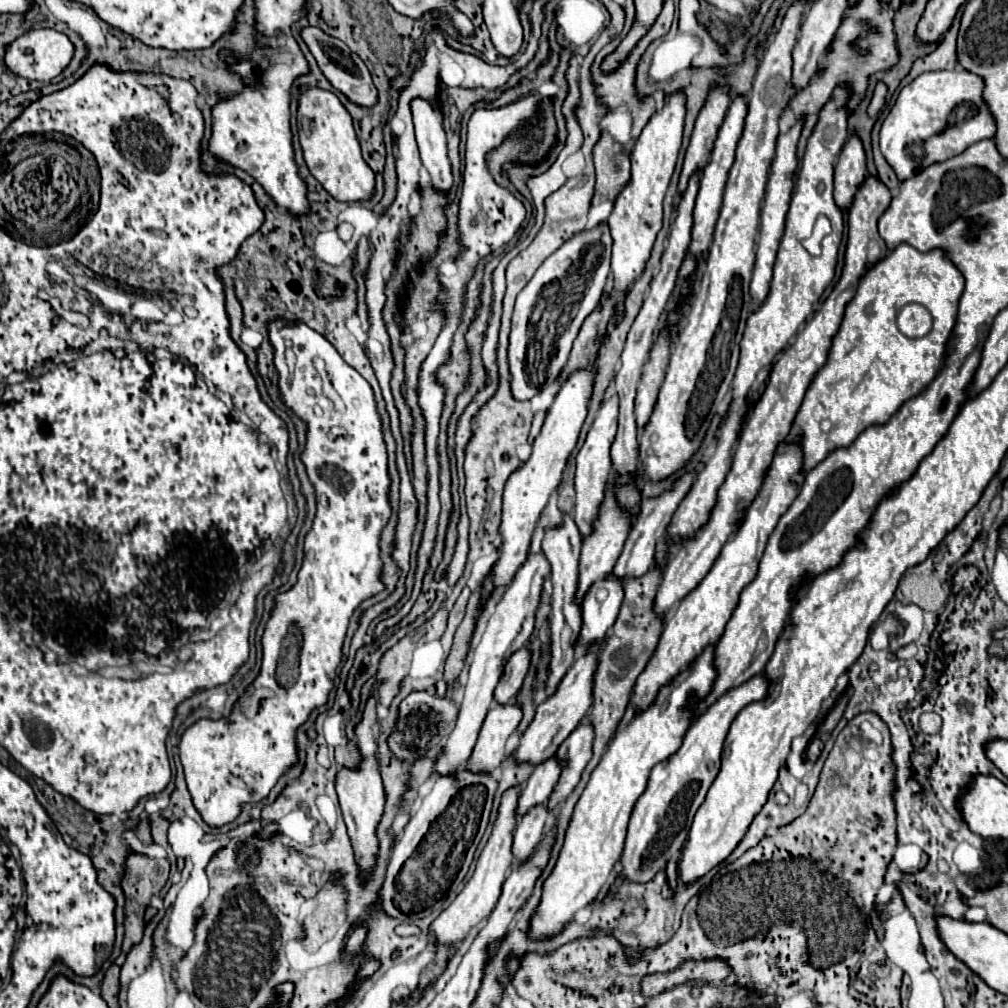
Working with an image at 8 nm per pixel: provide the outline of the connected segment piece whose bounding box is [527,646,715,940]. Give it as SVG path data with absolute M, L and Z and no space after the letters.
M711 646L705 648L705 652L689 670L681 672L669 686L661 688L653 706L639 712L625 726L625 730L621 730L611 740L607 752L593 770L587 788L575 804L559 858L549 878L543 882L541 900L527 926L529 940L545 940L563 932L565 926L573 920L573 914L589 906L597 892L611 880L611 870L623 850L633 804L645 792L653 766L675 754L677 746L681 746L681 734L685 734L691 718L691 714L685 710L689 694L695 692L703 698L705 694L709 694L713 678L715 670Z

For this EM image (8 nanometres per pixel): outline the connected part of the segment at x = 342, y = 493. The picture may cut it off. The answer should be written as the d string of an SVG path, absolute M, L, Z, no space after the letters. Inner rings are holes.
M281 318L281 320L285 320L283 328L273 326L273 332L277 332L277 338L281 336L289 338L291 350L295 354L303 354L303 364L311 364L307 368L303 366L301 374L293 370L293 376L291 376L289 366L283 364L285 354L281 354L281 346L277 346L277 338L271 338L271 346L275 348L275 360L279 370L279 384L277 384L279 396L283 404L291 408L295 416L299 416L307 424L307 440L305 440L305 450L301 452L301 462L305 464L307 476L315 488L317 514L311 530L305 536L305 544L303 544L305 558L297 574L297 584L291 586L287 592L279 592L275 596L275 606L271 610L271 616L267 620L267 626L261 638L263 662L253 684L269 688L273 694L259 702L259 710L253 716L241 716L239 710L233 710L229 716L219 720L201 718L193 726L189 726L181 736L179 758L185 768L187 788L193 796L195 808L199 810L199 814L209 826L223 826L227 822L233 822L239 816L241 802L259 802L261 798L265 798L269 790L275 786L275 782L279 780L279 776L291 764L297 762L295 736L293 736L295 728L307 720L313 708L323 706L327 702L327 694L333 688L335 668L341 662L341 644L345 638L349 618L361 600L383 590L383 584L377 578L381 568L377 542L379 542L379 532L391 514L391 508L387 500L387 488L389 488L387 450L381 434L381 420L375 410L373 390L359 372L355 372L339 358L335 350L335 364L331 362L327 364L327 374L331 378L331 386L339 396L339 400L333 402L329 396L321 392L321 384L317 384L317 402L309 402L309 386L305 386L305 370L317 372L313 368L313 358L317 356L317 332L303 322L293 322L287 318ZM233 776L239 778L245 786L231 786L229 778Z

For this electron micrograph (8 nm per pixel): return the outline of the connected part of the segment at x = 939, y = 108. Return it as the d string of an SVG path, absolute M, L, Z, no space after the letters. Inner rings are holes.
M941 70L941 72L925 72L917 76L911 84L903 86L889 116L885 118L881 132L879 132L879 146L885 156L885 160L893 166L899 180L911 178L917 170L941 162L945 158L951 158L953 154L959 154L965 150L965 146L975 144L983 138L993 138L993 118L989 118L989 112L985 110L985 102L981 102L981 78L975 74L965 74L965 70ZM949 112L971 112L967 116L949 116Z

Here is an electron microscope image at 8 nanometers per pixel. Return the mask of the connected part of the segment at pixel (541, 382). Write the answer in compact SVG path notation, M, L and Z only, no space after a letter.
M603 222L567 240L555 254L551 254L539 266L535 276L519 292L511 318L511 334L507 346L511 394L515 400L531 400L543 390L543 386L555 382L567 362L571 344L577 336L581 322L603 296L605 282L609 276L609 260L611 234L607 224Z

